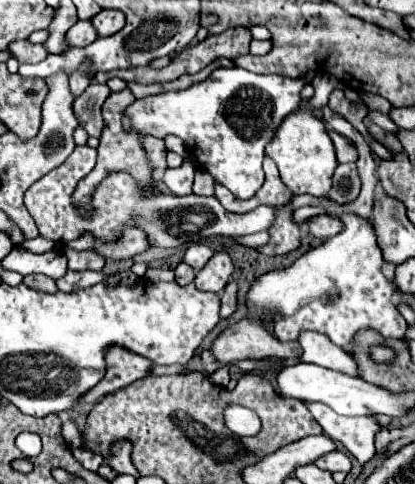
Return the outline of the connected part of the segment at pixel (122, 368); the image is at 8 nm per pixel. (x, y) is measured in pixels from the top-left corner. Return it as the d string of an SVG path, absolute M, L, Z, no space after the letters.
M107 347L105 349L105 377L101 379L101 383L97 383L97 387L93 387L93 391L87 391L79 403L97 403L101 397L131 385L137 379L143 379L151 365L149 359L141 357L141 355L133 355L133 351L125 351L125 347Z

